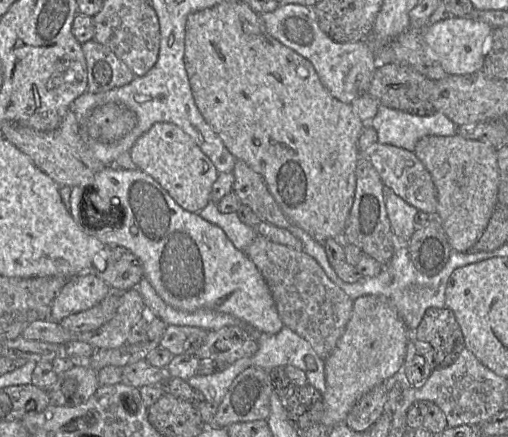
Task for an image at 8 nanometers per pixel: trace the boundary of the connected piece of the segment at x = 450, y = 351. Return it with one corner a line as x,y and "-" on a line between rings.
447,307
427,309
412,339
431,346
434,368
451,365
465,348
460,325

